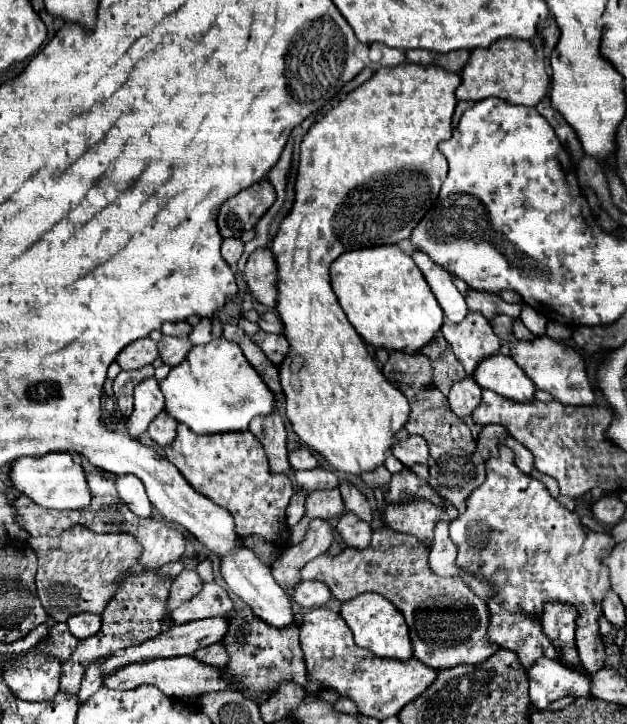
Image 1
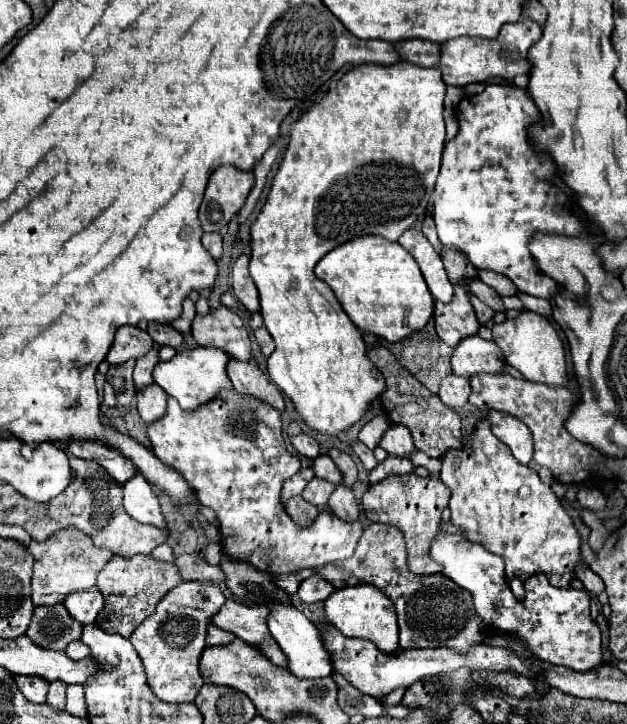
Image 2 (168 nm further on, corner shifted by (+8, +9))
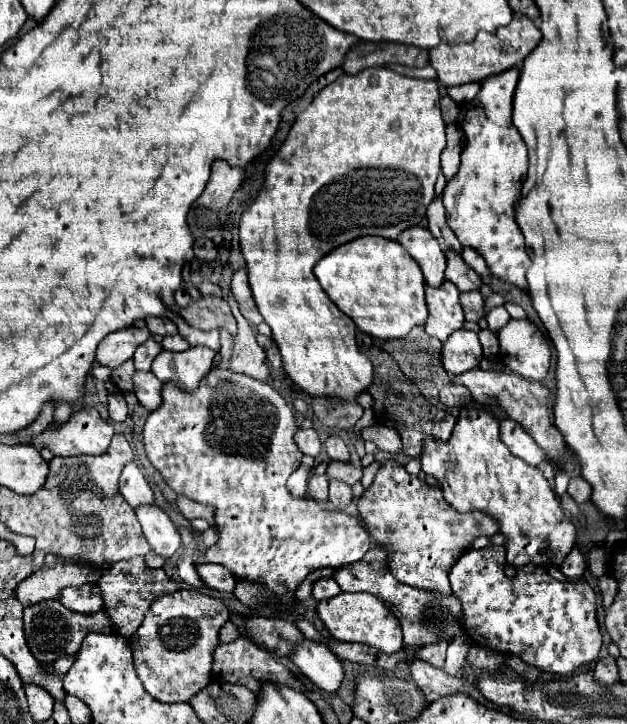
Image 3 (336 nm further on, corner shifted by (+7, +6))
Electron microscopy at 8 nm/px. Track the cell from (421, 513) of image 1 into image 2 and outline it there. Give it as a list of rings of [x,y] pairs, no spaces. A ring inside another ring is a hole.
[[[416,473],[390,475],[368,487],[362,495],[362,507],[370,521],[402,529],[408,549],[408,567],[412,573],[434,575],[442,569],[442,565],[430,557],[430,543],[442,533],[442,511],[448,507],[448,487],[438,477],[418,477]]]

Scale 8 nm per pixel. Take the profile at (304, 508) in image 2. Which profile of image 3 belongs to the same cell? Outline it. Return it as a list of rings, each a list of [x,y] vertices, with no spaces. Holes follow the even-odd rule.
[[[303,456],[301,466],[289,476],[289,480],[287,480],[287,490],[291,492],[293,498],[297,498],[297,500],[309,500],[309,498],[307,498],[307,492],[305,492],[305,484],[307,484],[307,478],[309,478],[313,466],[315,466],[315,458]]]

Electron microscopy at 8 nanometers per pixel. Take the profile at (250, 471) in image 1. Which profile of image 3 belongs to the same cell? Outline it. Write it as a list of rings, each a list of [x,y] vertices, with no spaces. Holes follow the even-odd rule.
[[[213,366],[213,372],[209,372],[209,376],[205,380],[201,380],[199,388],[195,392],[183,392],[179,390],[175,384],[165,384],[163,386],[163,404],[153,410],[143,426],[143,444],[145,444],[145,452],[151,460],[151,464],[163,474],[165,482],[177,492],[177,494],[183,494],[195,502],[201,502],[201,504],[211,504],[215,506],[215,528],[219,532],[219,540],[217,544],[205,554],[205,560],[207,562],[213,562],[213,564],[221,564],[225,566],[227,570],[231,570],[231,574],[235,574],[235,578],[239,580],[253,580],[253,582],[261,582],[265,584],[267,588],[273,590],[277,602],[283,602],[283,604],[291,604],[295,598],[295,590],[297,586],[301,584],[301,580],[317,570],[317,568],[339,568],[339,566],[345,566],[345,564],[353,564],[357,560],[363,558],[363,554],[371,548],[371,536],[367,530],[363,530],[363,524],[359,518],[343,512],[343,510],[331,510],[331,508],[325,508],[323,504],[317,504],[317,502],[309,502],[309,500],[293,500],[291,494],[287,492],[285,488],[285,482],[289,478],[291,472],[295,472],[301,464],[301,458],[303,454],[299,452],[297,444],[293,442],[293,434],[295,434],[295,418],[293,418],[293,410],[285,404],[285,400],[279,396],[279,392],[275,388],[271,388],[269,384],[263,384],[259,380],[253,380],[251,376],[245,376],[245,374],[237,374],[233,370],[221,370],[217,366]]]

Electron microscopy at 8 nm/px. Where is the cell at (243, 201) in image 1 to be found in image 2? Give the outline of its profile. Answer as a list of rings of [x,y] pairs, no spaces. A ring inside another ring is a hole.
[[[234,165],[218,167],[208,181],[204,201],[198,209],[200,223],[206,233],[220,231],[244,205],[254,185],[254,173],[236,169]]]

